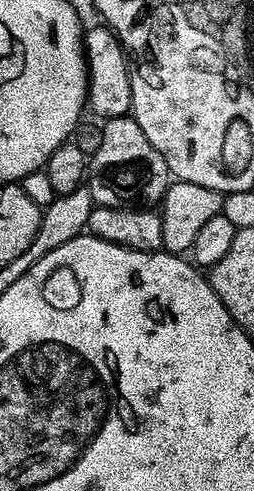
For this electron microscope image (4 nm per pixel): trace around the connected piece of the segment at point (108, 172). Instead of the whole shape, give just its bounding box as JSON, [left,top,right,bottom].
[84,116,172,208]

